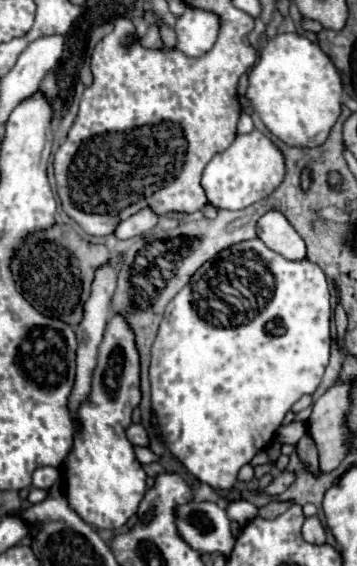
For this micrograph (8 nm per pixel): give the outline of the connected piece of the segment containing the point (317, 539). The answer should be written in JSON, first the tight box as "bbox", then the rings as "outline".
{"bbox":[302,516,326,544],"outline":[[[316,516],[306,518],[306,522],[302,526],[302,534],[304,534],[304,540],[310,544],[324,544],[324,540],[326,540],[324,528]]]}

